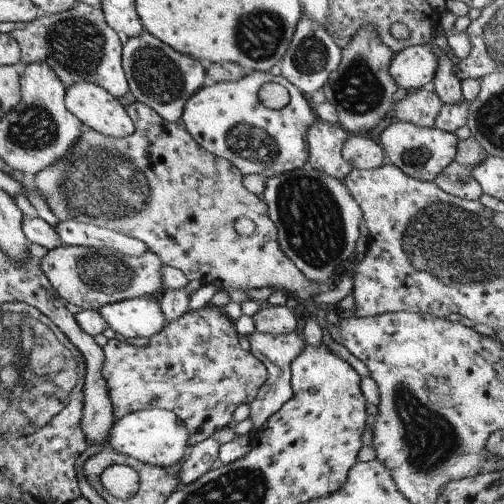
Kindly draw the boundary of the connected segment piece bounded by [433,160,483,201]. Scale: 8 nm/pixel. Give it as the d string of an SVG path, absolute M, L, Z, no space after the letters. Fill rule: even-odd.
M452 161L433 180L444 192L469 201L478 201L483 190L467 166Z

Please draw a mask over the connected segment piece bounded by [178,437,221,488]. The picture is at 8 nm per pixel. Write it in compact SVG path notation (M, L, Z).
M210 437L190 448L188 460L182 464L178 472L180 488L204 476L212 468L219 458L220 445L218 440Z

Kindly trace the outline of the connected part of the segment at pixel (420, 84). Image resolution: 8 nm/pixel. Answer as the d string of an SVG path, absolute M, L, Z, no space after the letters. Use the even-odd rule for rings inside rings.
M411 44L393 55L390 76L400 90L422 89L433 82L438 59L428 45Z

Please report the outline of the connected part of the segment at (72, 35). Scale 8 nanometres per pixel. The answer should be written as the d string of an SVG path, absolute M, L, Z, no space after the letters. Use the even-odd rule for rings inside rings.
M77 1L67 11L30 21L25 28L9 33L21 48L20 70L31 62L45 60L62 80L66 88L80 81L99 84L116 98L129 91L129 84L122 66L123 44L118 33L106 22L103 10Z

